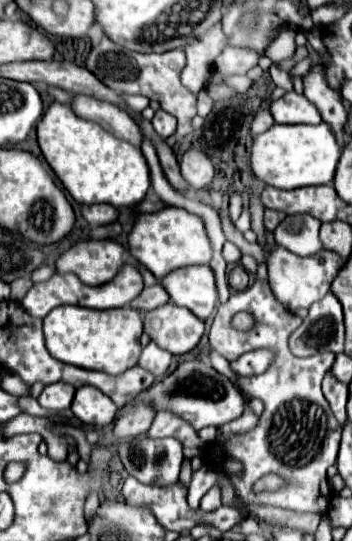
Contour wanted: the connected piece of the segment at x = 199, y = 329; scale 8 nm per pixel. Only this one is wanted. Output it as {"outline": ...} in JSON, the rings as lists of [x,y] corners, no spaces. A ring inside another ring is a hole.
{"outline":[[[166,303],[144,315],[144,333],[164,351],[184,355],[198,345],[204,333],[204,323],[194,317],[192,311]]]}

